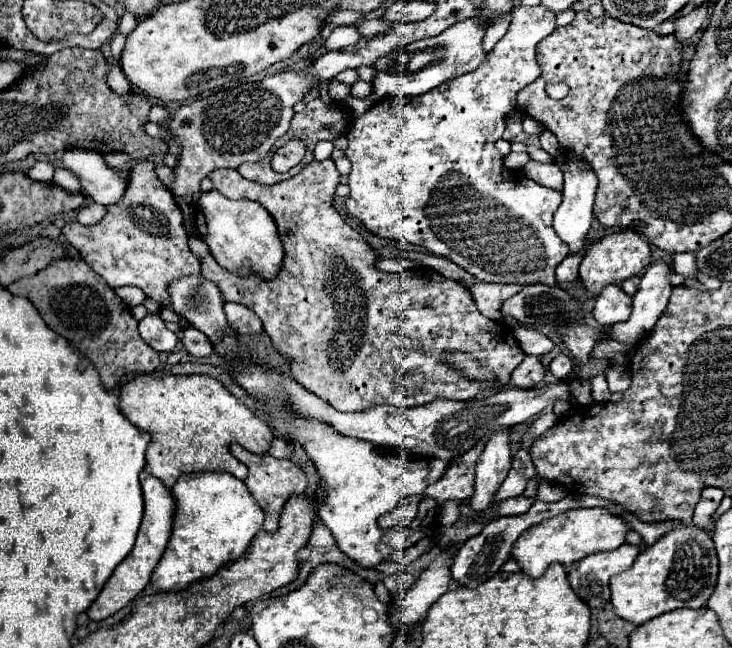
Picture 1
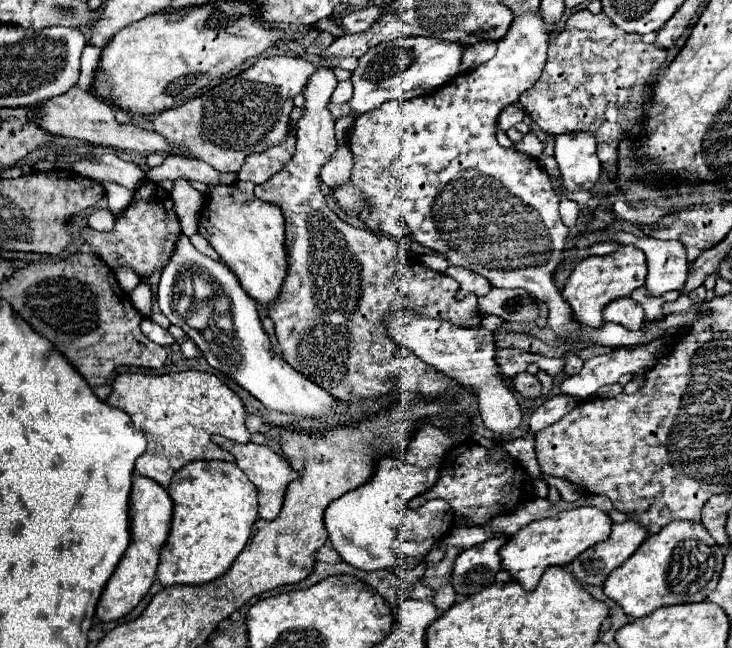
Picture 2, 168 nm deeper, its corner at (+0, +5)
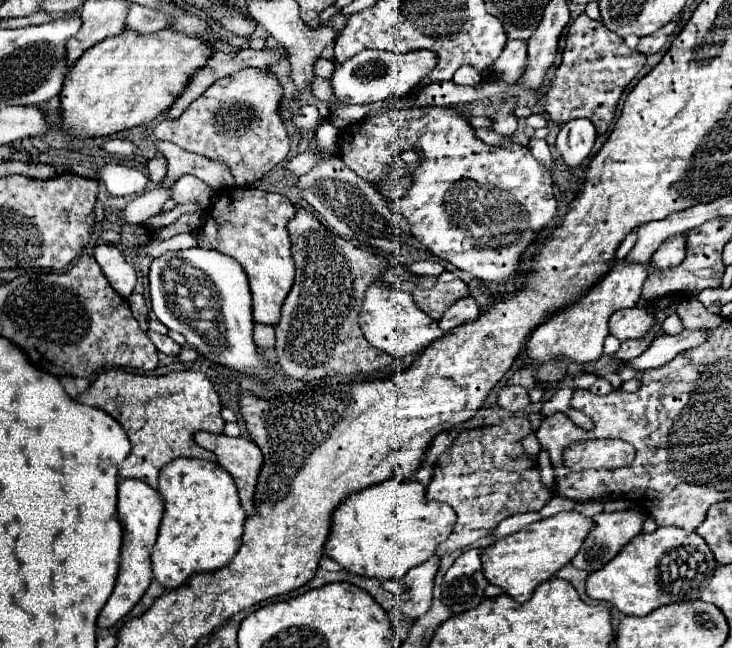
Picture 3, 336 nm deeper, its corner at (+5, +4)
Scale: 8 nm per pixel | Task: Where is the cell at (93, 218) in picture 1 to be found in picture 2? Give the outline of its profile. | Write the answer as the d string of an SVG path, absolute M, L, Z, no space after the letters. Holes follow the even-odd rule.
M97 209L95 213L89 215L89 227L93 227L95 231L107 233L109 229L113 229L115 225L115 217L111 215L109 209Z

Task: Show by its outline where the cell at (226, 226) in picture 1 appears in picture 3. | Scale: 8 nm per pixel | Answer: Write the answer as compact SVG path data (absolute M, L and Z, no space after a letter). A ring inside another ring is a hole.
M228 188L218 194L200 236L200 246L218 250L238 260L248 274L254 320L276 324L280 308L294 282L294 262L290 256L290 238L286 224L294 214L292 202L282 194L264 192L258 188Z

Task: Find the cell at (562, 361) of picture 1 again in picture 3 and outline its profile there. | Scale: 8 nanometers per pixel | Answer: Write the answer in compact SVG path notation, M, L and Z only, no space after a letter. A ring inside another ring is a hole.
M580 372L580 374L574 374L574 384L576 384L576 388L584 388L584 390L588 390L594 382L596 382L596 374L590 374L590 372Z

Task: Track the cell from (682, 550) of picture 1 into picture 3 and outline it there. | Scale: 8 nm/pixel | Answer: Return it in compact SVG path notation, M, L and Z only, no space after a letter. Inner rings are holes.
M664 526L652 534L642 532L628 542L616 562L608 562L600 574L588 576L586 592L594 600L610 602L626 616L646 616L666 604L698 600L714 570L716 558L700 534L678 526Z

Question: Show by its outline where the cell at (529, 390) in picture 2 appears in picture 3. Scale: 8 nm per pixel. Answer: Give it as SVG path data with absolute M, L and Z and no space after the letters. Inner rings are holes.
M504 386L498 394L498 404L510 412L522 412L530 404L530 398L524 386Z

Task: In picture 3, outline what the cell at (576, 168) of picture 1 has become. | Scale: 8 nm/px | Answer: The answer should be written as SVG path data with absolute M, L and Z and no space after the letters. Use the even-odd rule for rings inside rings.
M570 120L566 122L556 138L556 152L568 168L578 168L592 152L596 142L596 128L590 120Z

